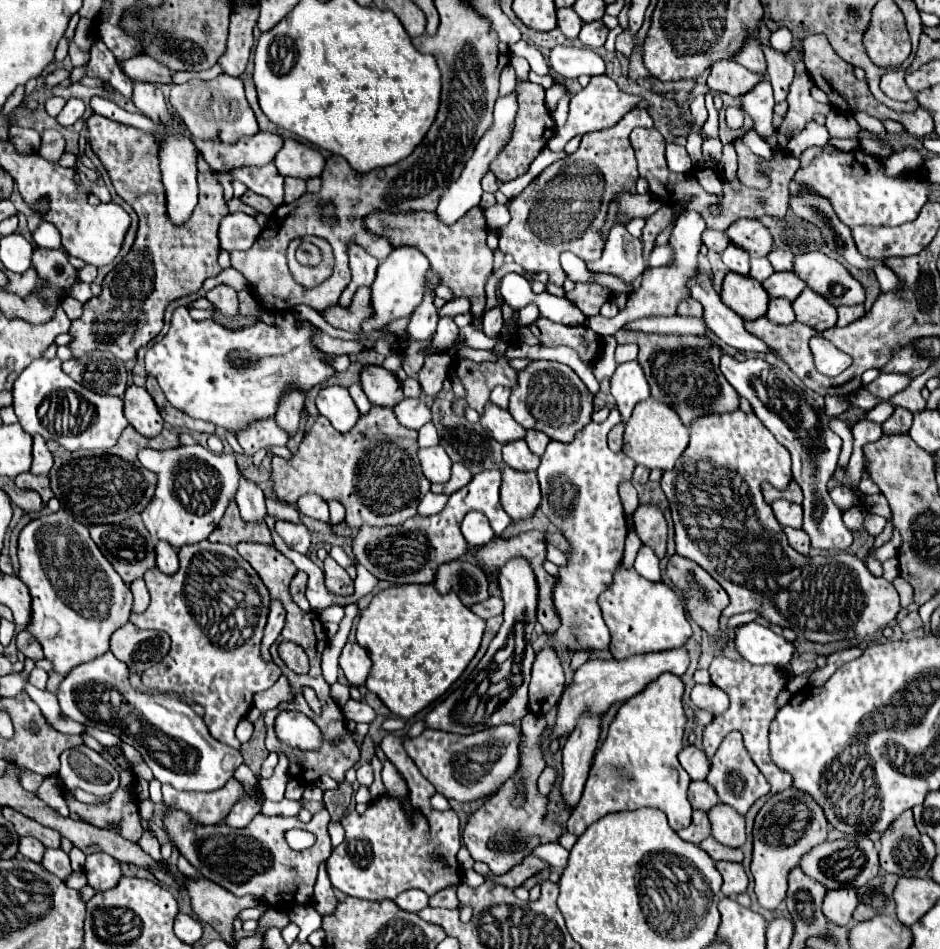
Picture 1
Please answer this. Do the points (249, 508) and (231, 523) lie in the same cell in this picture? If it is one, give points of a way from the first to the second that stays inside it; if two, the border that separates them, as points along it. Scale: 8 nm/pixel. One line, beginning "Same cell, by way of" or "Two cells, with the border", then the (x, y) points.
Two cells, with the border (235, 501), (238, 505), (240, 516), (243, 519), (245, 519), (245, 521), (249, 521), (249, 523), (252, 524), (265, 522)

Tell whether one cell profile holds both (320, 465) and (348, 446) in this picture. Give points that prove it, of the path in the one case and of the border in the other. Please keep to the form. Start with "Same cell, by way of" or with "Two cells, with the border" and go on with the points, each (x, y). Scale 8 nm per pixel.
Same cell, by way of (334, 453)

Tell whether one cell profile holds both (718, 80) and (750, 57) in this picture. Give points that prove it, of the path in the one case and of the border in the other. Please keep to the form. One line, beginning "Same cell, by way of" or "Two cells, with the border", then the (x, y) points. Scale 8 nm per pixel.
Two cells, with the border (733, 60), (739, 62), (743, 67), (746, 67), (748, 70), (750, 70), (750, 72), (761, 74), (764, 78)

